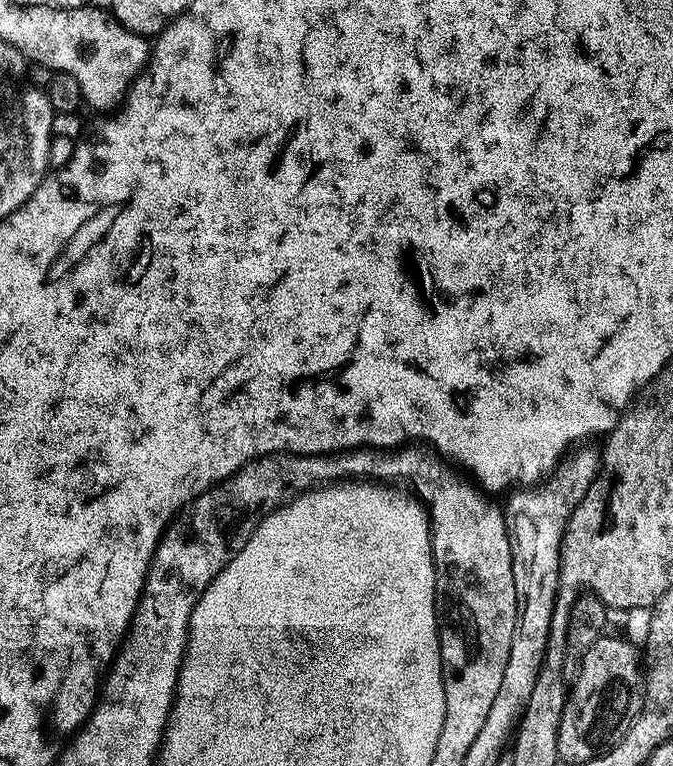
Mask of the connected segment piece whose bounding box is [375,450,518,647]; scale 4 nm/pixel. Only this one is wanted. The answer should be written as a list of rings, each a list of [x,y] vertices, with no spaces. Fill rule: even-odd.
[[[401,450],[375,451],[375,469],[385,478],[405,478],[412,472],[416,479],[415,487],[432,503],[430,509],[430,535],[432,537],[432,563],[436,565],[436,574],[439,583],[461,604],[462,608],[470,615],[476,617],[479,622],[477,637],[485,647],[495,647],[497,644],[506,646],[509,644],[516,619],[511,616],[511,609],[517,605],[516,599],[516,572],[512,562],[512,541],[509,539],[509,525],[506,523],[505,513],[496,504],[484,500],[486,493],[480,484],[476,489],[472,486],[470,478],[466,476],[454,476],[446,474],[440,466],[433,466],[427,455],[412,456]]]

